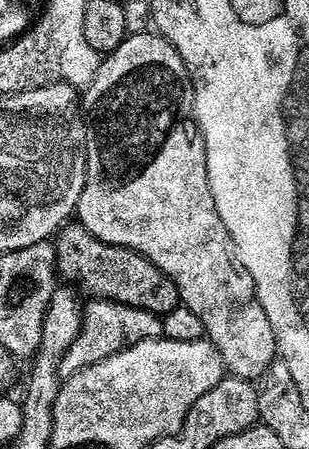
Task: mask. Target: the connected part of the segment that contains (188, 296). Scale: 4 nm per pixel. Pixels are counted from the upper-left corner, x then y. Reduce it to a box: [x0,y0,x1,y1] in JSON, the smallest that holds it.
[77,29,278,381]

